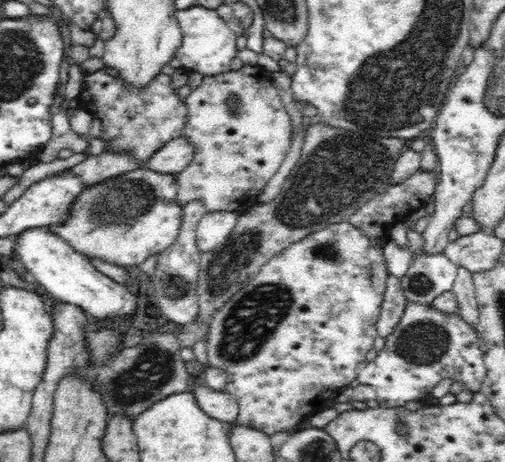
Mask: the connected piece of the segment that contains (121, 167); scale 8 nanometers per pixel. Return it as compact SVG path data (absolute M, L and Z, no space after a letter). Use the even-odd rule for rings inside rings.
M106 150L99 155L88 157L80 162L80 164L75 164L69 169L64 169L63 174L71 172L71 174L79 176L85 187L88 187L130 172L138 168L138 164L139 162L131 154L125 154L125 152L108 152Z

